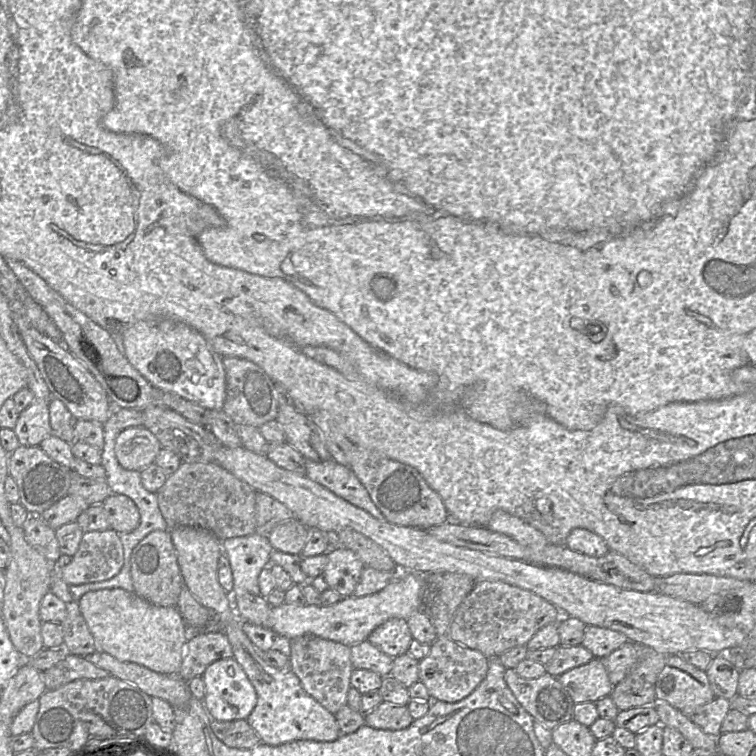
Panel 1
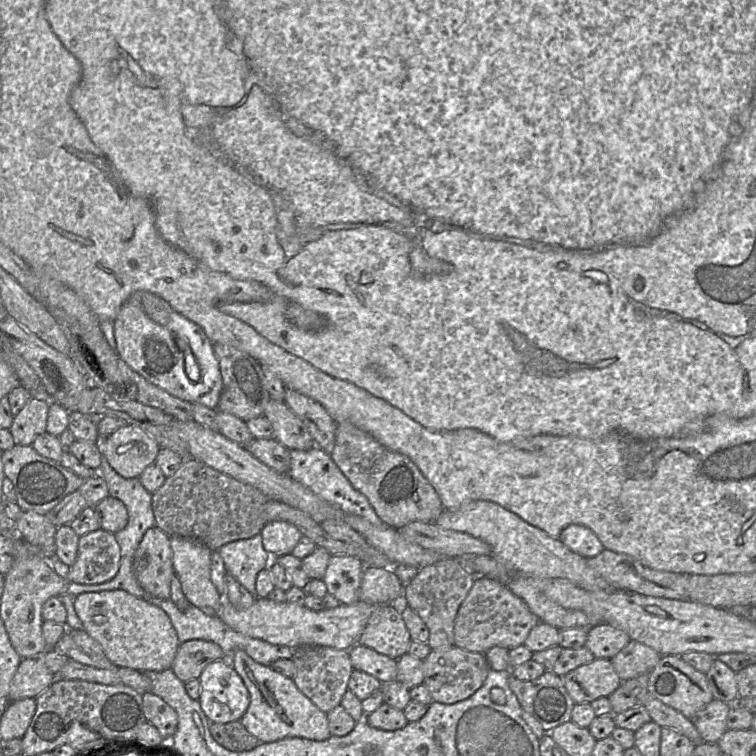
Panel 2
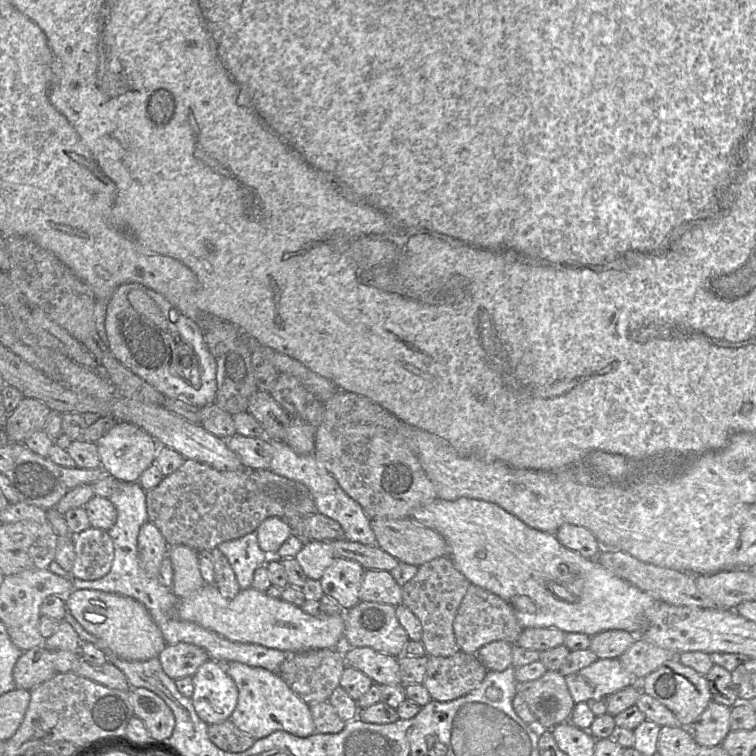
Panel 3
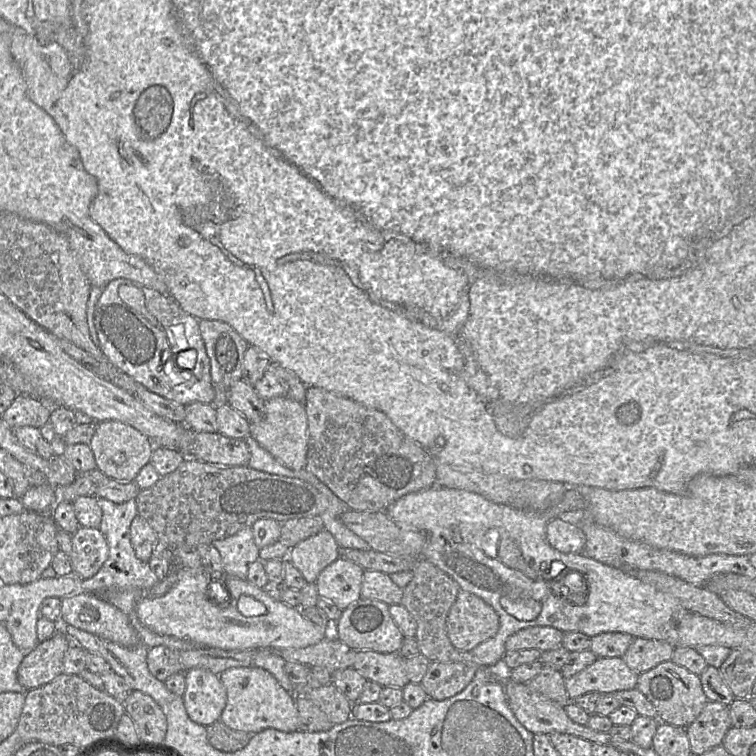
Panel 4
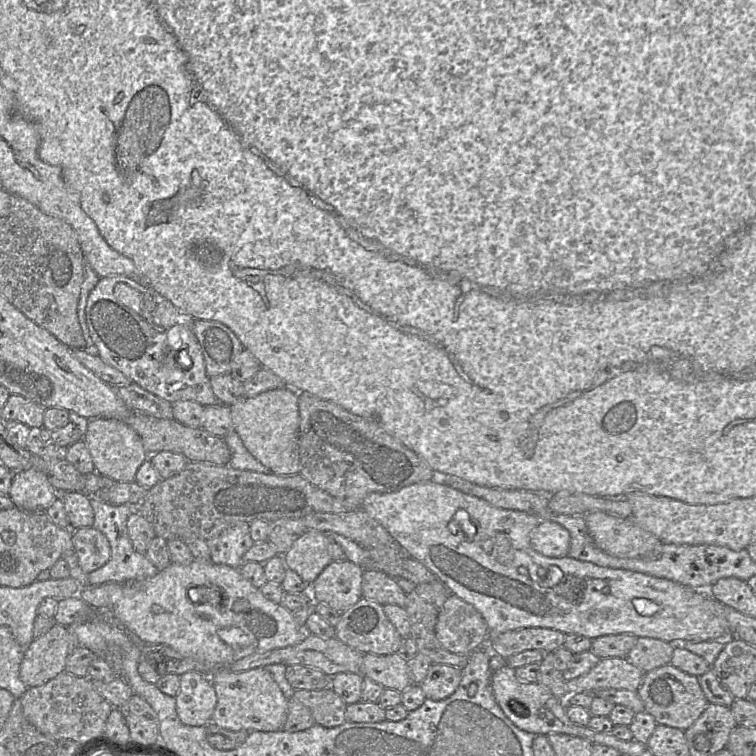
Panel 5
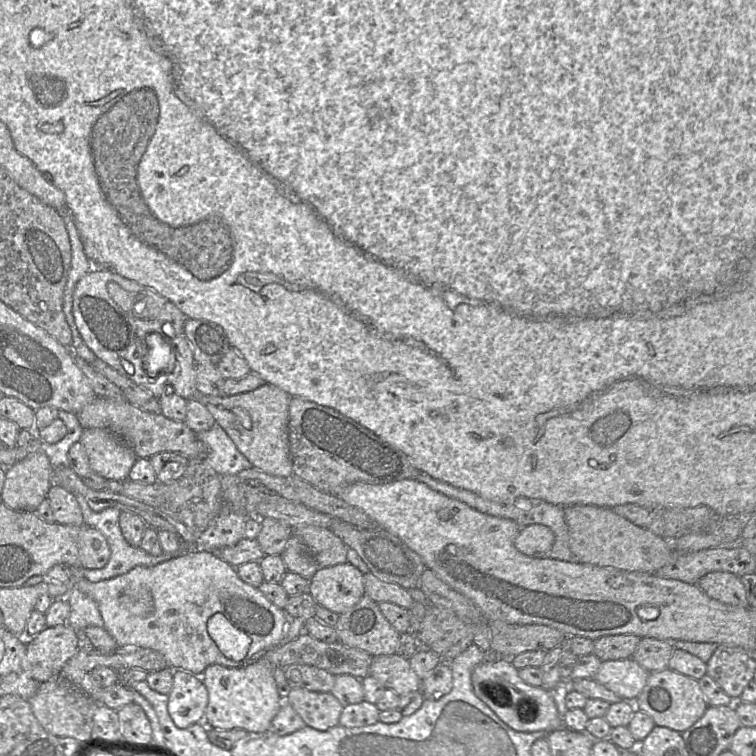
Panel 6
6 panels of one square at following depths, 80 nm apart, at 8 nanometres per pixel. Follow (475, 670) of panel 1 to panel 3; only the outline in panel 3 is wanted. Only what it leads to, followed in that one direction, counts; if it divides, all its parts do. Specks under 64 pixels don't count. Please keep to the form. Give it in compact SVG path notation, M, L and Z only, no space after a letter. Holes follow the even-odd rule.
M459 651L449 657L429 656L423 685L433 700L448 702L478 688L487 671L477 654Z

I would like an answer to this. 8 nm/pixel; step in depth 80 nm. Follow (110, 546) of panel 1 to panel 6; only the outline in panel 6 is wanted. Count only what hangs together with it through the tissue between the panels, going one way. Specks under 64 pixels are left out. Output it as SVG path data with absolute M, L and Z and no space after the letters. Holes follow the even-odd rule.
M82 526L79 533L80 565L86 569L101 569L108 563L111 550L105 536L97 529Z

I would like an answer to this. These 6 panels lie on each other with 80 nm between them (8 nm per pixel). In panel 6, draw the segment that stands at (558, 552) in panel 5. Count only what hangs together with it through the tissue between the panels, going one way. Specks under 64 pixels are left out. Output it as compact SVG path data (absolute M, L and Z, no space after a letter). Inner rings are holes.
M531 524L519 531L514 540L515 548L530 557L545 558L554 543L554 533L551 528L542 524Z

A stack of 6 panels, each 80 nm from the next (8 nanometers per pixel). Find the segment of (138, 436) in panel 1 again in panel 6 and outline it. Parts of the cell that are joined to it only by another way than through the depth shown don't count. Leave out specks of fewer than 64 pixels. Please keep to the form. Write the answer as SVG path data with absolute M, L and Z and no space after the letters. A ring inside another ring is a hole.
M84 429L80 442L85 447L92 472L107 480L127 481L138 457L119 436L107 429Z

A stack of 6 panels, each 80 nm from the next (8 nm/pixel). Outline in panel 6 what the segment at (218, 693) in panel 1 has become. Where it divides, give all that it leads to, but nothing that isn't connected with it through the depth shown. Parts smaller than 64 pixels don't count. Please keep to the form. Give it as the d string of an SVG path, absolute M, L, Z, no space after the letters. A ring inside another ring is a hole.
M174 670L173 686L168 695L168 712L180 729L204 720L208 691L200 676Z

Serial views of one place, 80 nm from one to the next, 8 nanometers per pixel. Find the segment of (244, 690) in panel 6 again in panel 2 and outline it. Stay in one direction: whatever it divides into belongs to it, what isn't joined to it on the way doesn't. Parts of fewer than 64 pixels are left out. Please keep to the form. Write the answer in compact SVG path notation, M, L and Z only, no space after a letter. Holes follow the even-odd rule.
M237 650L227 655L234 670L242 678L250 696L247 711L240 719L246 730L261 743L270 743L287 737L300 737L324 741L332 736L327 713L320 710L296 686L293 679L286 677L271 666L254 661L245 651Z

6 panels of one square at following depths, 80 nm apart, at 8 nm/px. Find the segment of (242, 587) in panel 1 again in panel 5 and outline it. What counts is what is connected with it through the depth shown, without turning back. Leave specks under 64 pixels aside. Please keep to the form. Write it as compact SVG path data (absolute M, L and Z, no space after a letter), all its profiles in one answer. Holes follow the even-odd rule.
M248 523L229 527L218 537L207 540L213 563L237 569L243 565L243 557L254 543Z

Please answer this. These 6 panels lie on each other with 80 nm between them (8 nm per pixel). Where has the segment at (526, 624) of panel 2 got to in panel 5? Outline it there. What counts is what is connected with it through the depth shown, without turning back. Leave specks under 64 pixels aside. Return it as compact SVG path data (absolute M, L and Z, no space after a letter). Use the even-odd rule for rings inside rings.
M453 594L439 612L435 633L446 650L459 655L469 655L488 641L488 627L483 616Z

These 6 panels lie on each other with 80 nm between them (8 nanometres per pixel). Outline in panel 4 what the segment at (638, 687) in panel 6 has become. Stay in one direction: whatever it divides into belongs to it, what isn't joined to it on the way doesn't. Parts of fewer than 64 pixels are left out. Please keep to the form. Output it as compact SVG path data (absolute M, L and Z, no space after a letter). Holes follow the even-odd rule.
M622 657L598 658L590 666L566 678L565 686L571 702L589 692L607 694L637 688L640 675Z

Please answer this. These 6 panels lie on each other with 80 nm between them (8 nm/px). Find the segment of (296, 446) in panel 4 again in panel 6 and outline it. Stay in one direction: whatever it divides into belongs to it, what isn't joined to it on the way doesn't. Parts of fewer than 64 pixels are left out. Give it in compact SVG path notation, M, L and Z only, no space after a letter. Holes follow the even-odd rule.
M270 383L230 396L204 396L203 403L254 468L276 477L293 476L289 448L289 403L292 396Z

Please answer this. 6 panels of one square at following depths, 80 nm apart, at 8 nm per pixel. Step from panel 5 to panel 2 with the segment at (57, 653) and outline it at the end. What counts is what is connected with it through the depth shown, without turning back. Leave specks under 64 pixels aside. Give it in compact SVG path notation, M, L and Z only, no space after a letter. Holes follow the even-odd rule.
M42 656L23 658L10 685L9 702L24 698L37 698L55 680Z

